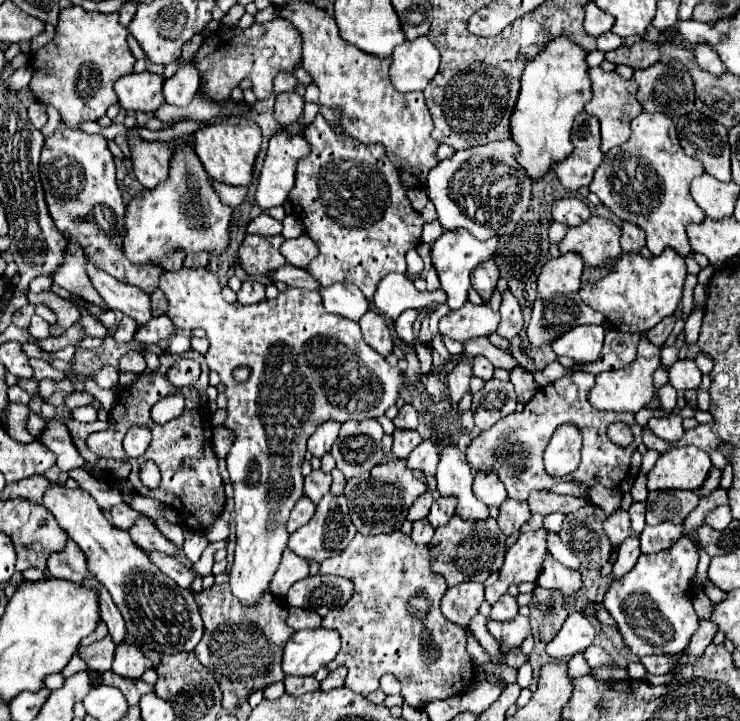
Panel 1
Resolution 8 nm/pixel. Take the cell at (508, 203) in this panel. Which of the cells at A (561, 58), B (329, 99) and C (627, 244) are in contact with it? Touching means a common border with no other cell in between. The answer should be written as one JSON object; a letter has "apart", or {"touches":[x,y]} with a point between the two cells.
{"A":{"touches":[518,162]},"B":{"touches":[427,174]},"C":"apart"}

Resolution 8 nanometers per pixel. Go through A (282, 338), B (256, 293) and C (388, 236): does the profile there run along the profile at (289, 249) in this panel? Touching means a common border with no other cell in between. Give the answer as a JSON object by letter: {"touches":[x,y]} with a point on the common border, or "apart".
{"A":"apart","B":"apart","C":{"touches":[315,244]}}

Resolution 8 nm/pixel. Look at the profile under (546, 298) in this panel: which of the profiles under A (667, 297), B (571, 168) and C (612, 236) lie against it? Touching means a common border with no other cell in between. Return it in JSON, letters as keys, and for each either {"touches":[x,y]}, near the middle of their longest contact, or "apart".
{"A":{"touches":[587,304]},"B":"apart","C":{"touches":[577,254]}}

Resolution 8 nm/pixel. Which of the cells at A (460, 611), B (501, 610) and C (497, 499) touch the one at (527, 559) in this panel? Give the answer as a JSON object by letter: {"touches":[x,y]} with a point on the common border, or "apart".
{"A":{"touches":[482,601]},"B":{"touches":[495,602]},"C":"apart"}

